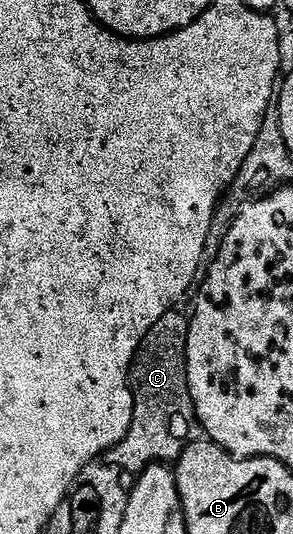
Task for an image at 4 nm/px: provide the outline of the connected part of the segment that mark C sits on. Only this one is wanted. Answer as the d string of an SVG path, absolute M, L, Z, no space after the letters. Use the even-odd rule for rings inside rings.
M179 310L166 312L157 322L151 324L149 334L140 340L139 349L131 360L131 393L135 399L133 406L133 422L129 426L127 436L113 450L113 460L124 473L138 474L156 462L175 462L183 453L183 449L191 443L200 431L199 418L195 414L195 403L187 381L187 339L189 338L189 320Z

